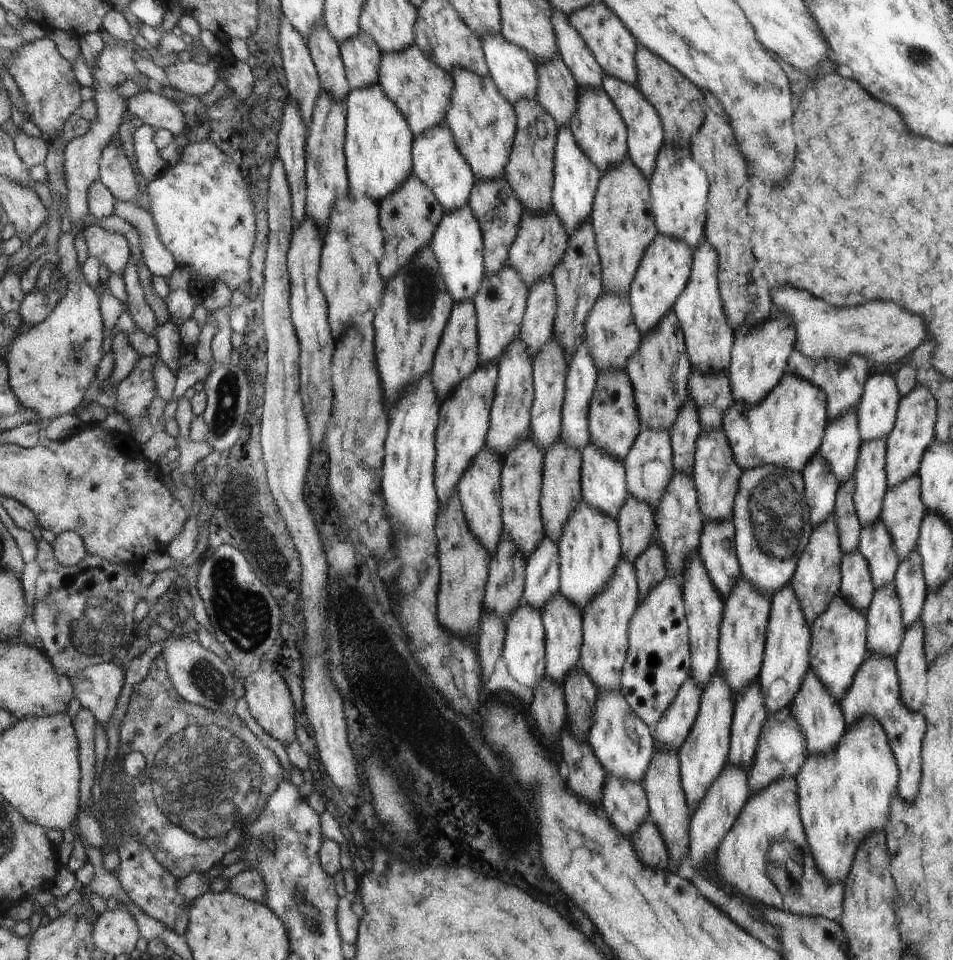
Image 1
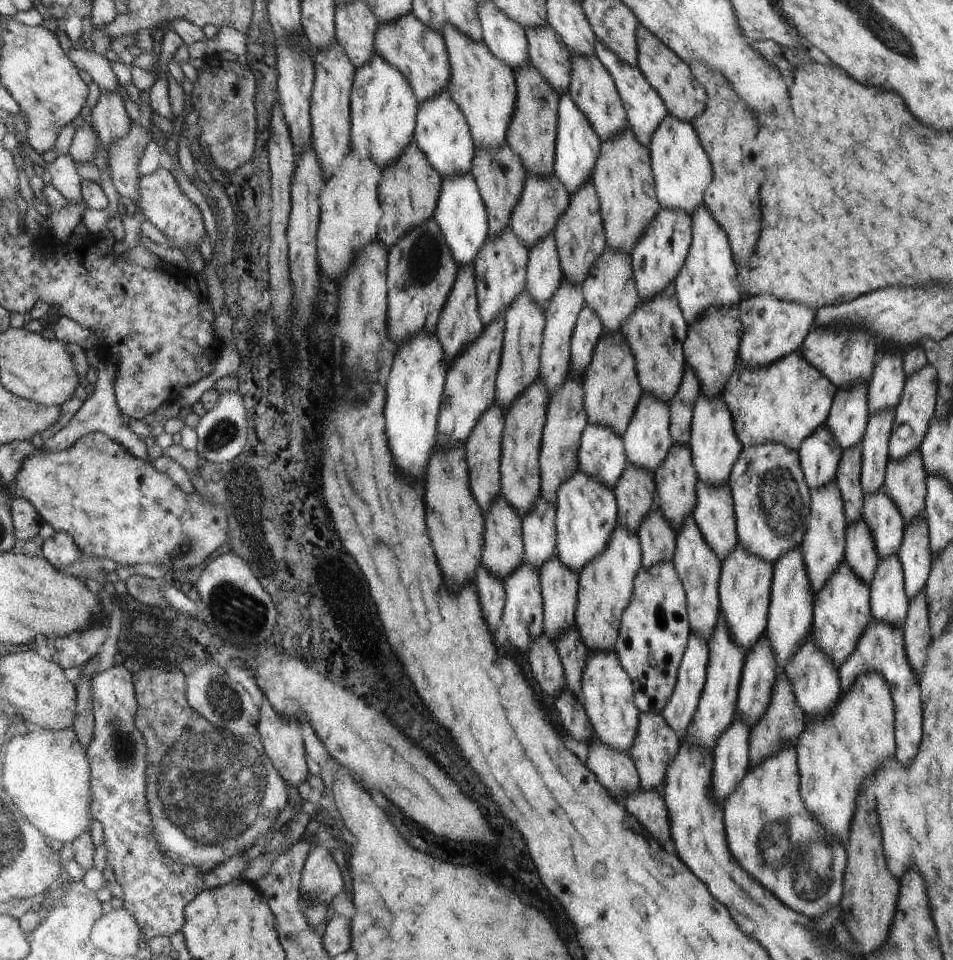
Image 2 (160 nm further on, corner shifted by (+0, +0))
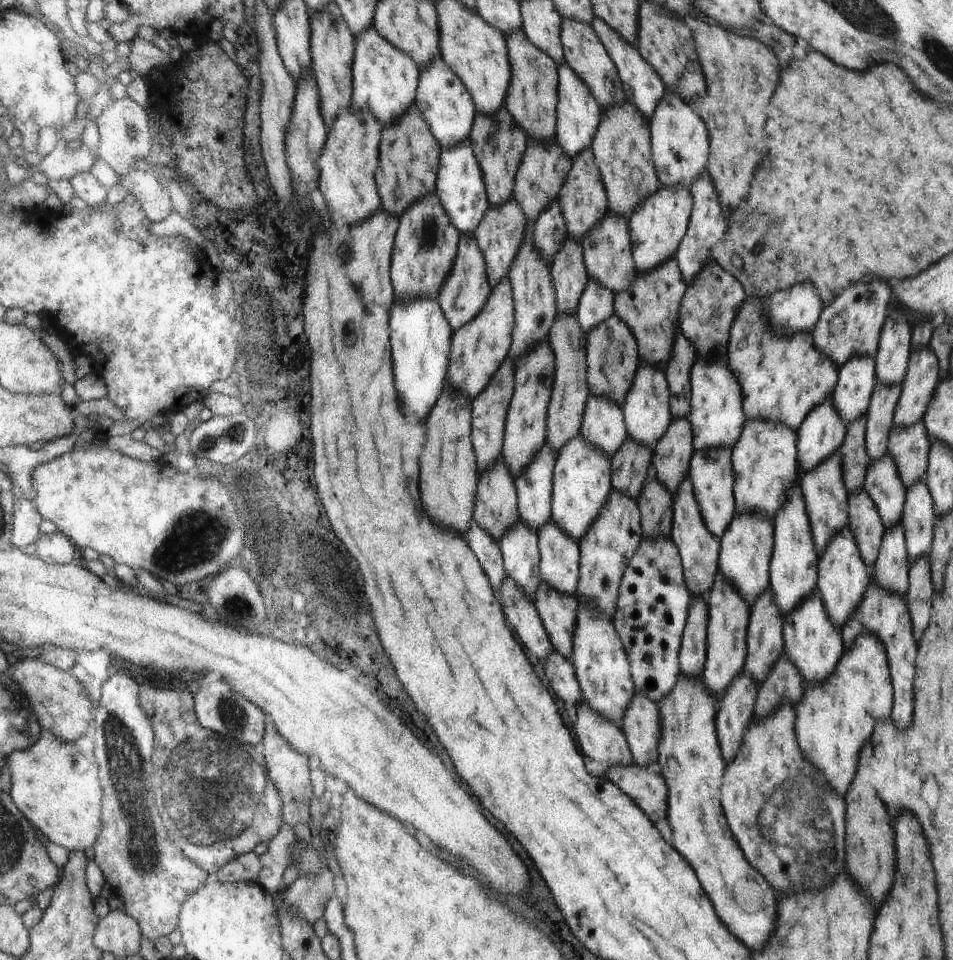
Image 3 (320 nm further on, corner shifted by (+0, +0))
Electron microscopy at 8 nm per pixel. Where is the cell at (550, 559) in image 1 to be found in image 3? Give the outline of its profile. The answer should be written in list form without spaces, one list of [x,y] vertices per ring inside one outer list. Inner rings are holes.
[[[547,444],[536,454],[530,466],[514,479],[518,492],[519,519],[532,530],[540,532],[552,520],[552,494],[554,493],[554,470],[556,450]]]

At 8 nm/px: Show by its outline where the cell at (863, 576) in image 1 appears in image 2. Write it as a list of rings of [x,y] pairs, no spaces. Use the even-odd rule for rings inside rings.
[[[862,516],[858,517],[853,525],[847,527],[846,539],[847,563],[870,586],[881,562],[873,534]]]

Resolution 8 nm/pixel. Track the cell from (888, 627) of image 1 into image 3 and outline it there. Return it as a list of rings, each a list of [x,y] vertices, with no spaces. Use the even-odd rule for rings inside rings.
[[[902,526],[888,528],[878,560],[870,568],[871,578],[884,590],[896,592],[904,597],[909,588],[910,567]]]

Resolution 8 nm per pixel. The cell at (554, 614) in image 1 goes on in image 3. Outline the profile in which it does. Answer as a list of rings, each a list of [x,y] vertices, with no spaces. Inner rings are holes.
[[[552,520],[540,528],[537,537],[539,538],[539,555],[542,556],[542,560],[539,562],[542,581],[550,588],[554,588],[556,592],[574,597],[579,586],[579,569],[582,560],[582,556],[579,554],[579,542],[570,538],[564,530],[560,530]]]

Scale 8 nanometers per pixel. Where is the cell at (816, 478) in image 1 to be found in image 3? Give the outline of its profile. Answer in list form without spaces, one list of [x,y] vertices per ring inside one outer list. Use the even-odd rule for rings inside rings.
[[[831,399],[814,408],[798,428],[799,464],[804,473],[824,464],[839,450],[846,432],[844,420],[834,410]]]

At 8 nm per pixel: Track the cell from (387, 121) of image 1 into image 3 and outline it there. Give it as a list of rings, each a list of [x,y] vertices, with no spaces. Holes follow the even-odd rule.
[[[370,26],[364,34],[360,34],[356,42],[354,78],[355,94],[352,94],[352,102],[364,110],[370,110],[381,129],[394,124],[398,118],[404,118],[418,96],[419,66],[406,52],[382,38],[375,26]]]

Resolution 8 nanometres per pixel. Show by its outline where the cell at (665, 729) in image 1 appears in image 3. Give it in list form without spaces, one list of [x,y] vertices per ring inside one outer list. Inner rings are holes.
[[[707,595],[692,598],[679,649],[679,667],[686,678],[702,676],[707,663]]]

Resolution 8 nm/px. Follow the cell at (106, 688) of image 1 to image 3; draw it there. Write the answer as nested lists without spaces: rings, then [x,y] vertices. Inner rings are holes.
[[[122,674],[112,675],[101,687],[101,698],[94,712],[90,736],[94,746],[95,762],[99,770],[99,783],[103,790],[102,822],[98,841],[94,847],[95,862],[98,864],[112,893],[122,898],[124,911],[139,922],[144,939],[153,943],[170,934],[178,926],[178,910],[184,900],[206,882],[207,872],[184,858],[182,850],[168,836],[166,822],[160,820],[160,812],[154,806],[152,786],[152,754],[156,738],[152,722],[138,702],[138,684]]]

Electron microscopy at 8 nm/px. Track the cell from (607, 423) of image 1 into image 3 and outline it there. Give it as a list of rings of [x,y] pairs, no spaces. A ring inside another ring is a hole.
[[[614,313],[610,318],[590,328],[586,335],[586,347],[587,383],[590,394],[594,398],[596,396],[610,398],[622,407],[627,400],[627,394],[631,392],[631,386],[642,362],[639,358],[638,340],[632,334],[631,328]]]

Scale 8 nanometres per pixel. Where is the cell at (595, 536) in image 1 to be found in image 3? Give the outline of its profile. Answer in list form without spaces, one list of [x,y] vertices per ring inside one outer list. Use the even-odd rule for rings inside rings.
[[[576,434],[557,456],[552,494],[552,521],[570,538],[580,542],[588,534],[600,510],[608,504],[614,484],[611,483],[611,458],[600,448],[588,444],[582,434]]]

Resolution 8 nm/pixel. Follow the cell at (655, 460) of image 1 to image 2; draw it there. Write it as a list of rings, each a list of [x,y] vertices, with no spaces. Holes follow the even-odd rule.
[[[650,393],[642,394],[634,417],[631,418],[630,425],[627,425],[627,429],[622,434],[628,463],[644,467],[652,474],[662,466],[667,454],[670,453],[671,446],[674,444],[670,431],[670,413],[668,406],[662,402],[662,399]]]

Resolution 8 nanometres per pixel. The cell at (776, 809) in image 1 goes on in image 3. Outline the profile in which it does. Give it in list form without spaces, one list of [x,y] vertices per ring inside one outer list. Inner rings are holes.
[[[782,703],[778,705],[774,712],[771,712],[765,717],[754,719],[747,724],[747,729],[742,733],[742,740],[740,748],[738,749],[738,756],[735,756],[733,761],[726,763],[726,773],[723,776],[722,787],[722,804],[724,815],[727,818],[728,828],[735,835],[735,838],[747,861],[751,863],[760,874],[764,875],[769,883],[774,887],[776,892],[778,890],[788,890],[788,888],[818,888],[826,882],[832,882],[838,873],[845,870],[845,849],[846,849],[846,830],[845,830],[845,802],[829,783],[829,780],[824,776],[824,773],[808,759],[805,759],[801,746],[798,744],[795,731],[795,707],[790,703]]]

